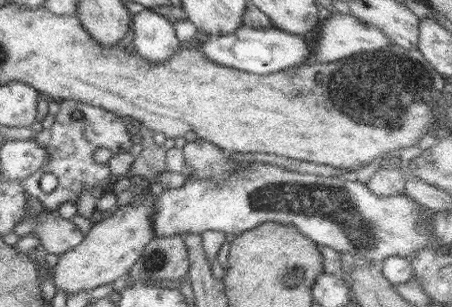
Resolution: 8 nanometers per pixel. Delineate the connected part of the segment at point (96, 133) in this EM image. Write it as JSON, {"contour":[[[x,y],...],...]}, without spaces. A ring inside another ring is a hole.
{"contour":[[[62,100],[59,112],[55,115],[54,124],[48,129],[42,128],[40,132],[34,134],[32,140],[38,140],[48,148],[50,159],[42,169],[38,169],[36,173],[28,175],[20,182],[26,194],[35,199],[40,207],[57,211],[60,205],[67,201],[76,205],[78,194],[82,194],[84,190],[90,190],[92,186],[102,184],[111,175],[108,163],[98,163],[94,159],[95,149],[106,147],[112,155],[122,151],[128,152],[136,138],[129,123],[124,123],[123,119],[115,113],[82,101]],[[76,109],[84,113],[83,117],[73,118],[72,114]],[[44,173],[53,173],[58,179],[58,185],[50,193],[40,188],[40,178]]]}

